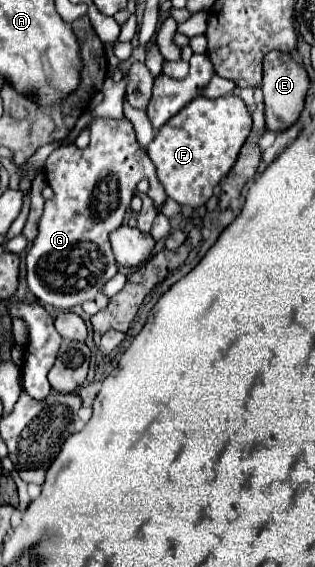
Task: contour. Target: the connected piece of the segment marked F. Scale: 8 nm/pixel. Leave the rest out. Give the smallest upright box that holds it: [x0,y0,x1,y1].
[147,94,251,210]

